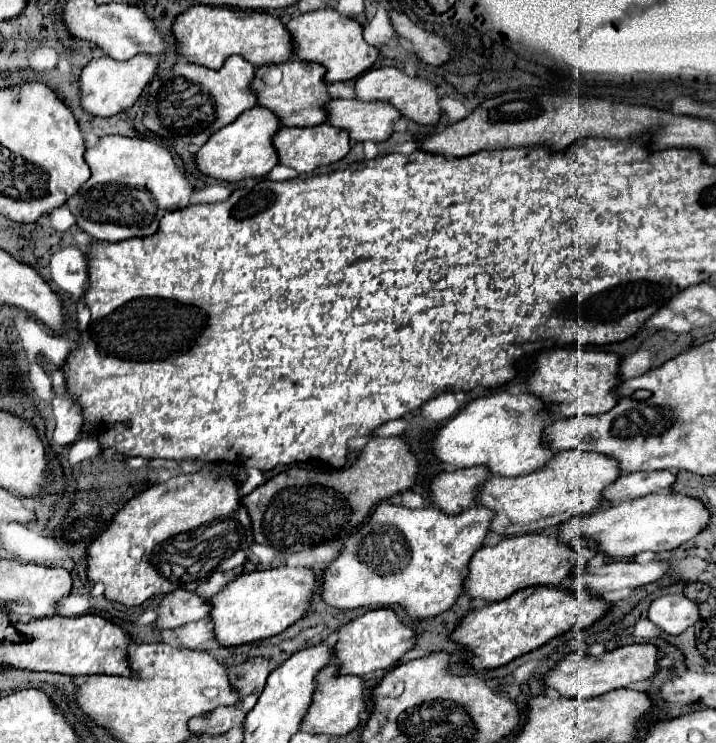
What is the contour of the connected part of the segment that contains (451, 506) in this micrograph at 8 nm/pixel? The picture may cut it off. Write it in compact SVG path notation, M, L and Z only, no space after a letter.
M471 467L441 473L429 485L431 501L441 507L443 513L459 515L475 505L479 489L489 477L489 467Z

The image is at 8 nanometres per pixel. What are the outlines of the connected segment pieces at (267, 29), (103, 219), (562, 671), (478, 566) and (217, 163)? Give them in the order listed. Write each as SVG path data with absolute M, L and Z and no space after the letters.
M193 5L175 19L173 33L177 39L177 53L187 55L193 63L205 65L209 69L219 69L231 55L241 55L255 67L285 63L293 57L295 51L293 37L287 31L285 23L275 15L253 9Z
M107 135L101 137L97 147L85 151L85 161L91 167L91 179L69 199L67 207L75 215L77 225L99 241L119 243L153 235L163 213L191 205L193 185L173 163L171 151L153 139Z
M625 645L617 647L613 651L607 651L601 657L591 657L591 655L581 655L581 653L571 653L563 661L557 663L555 669L551 669L545 677L545 685L559 691L563 697L577 697L577 699L593 699L601 697L609 691L633 685L637 681L651 679L659 667L659 653L655 645Z
M529 533L505 537L501 543L493 547L481 547L473 555L473 561L469 563L469 579L465 591L475 599L501 601L531 585L563 585L565 579L569 579L577 571L577 567L587 565L599 553L601 551L593 545L577 551L571 545L561 543L557 535Z
M253 107L245 111L241 117L237 117L231 125L223 127L217 131L195 155L197 167L223 181L241 181L245 177L263 177L267 175L277 163L279 163L279 153L273 145L275 133L281 129L279 117L265 109L265 107Z

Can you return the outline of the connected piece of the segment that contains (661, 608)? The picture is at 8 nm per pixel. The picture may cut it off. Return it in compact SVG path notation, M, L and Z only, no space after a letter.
M663 595L649 607L649 619L667 635L679 635L699 619L699 609L683 595Z

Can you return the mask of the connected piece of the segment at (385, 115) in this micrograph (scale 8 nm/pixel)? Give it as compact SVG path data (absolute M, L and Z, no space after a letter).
M333 99L333 103L329 103L329 123L339 129L347 129L353 141L385 141L393 133L397 119L401 119L401 111L385 101L369 103L359 99Z

